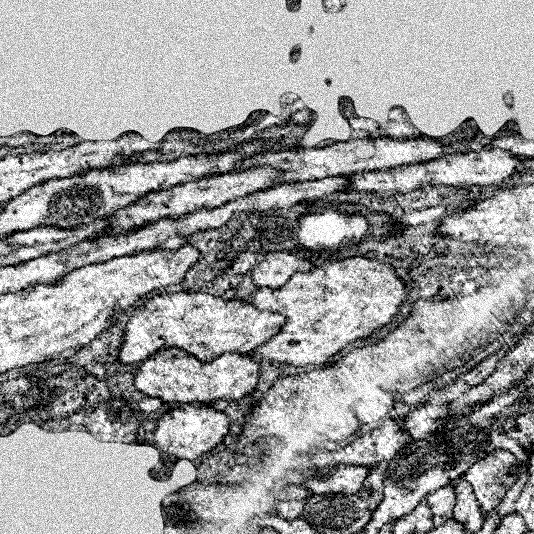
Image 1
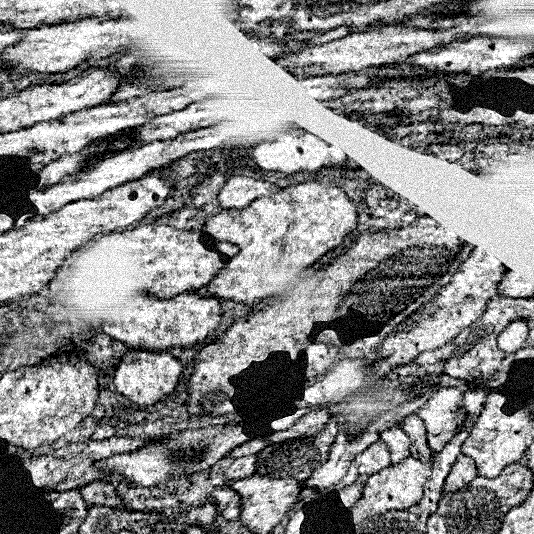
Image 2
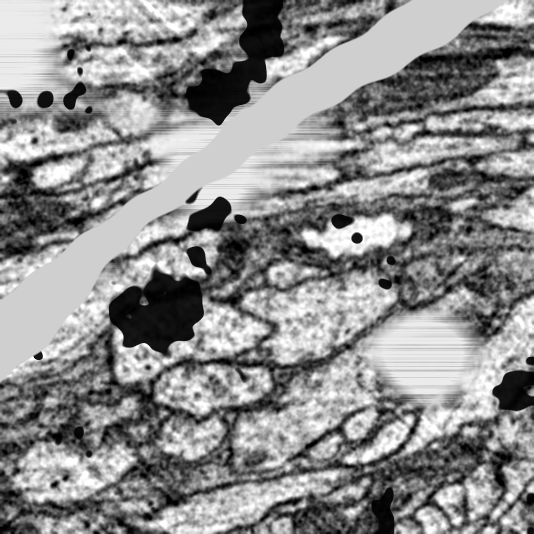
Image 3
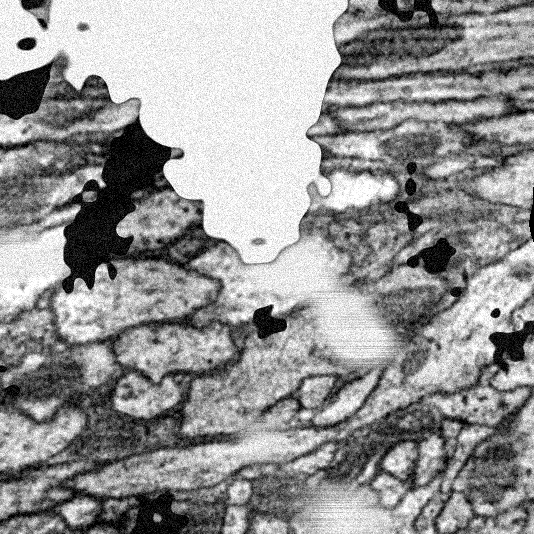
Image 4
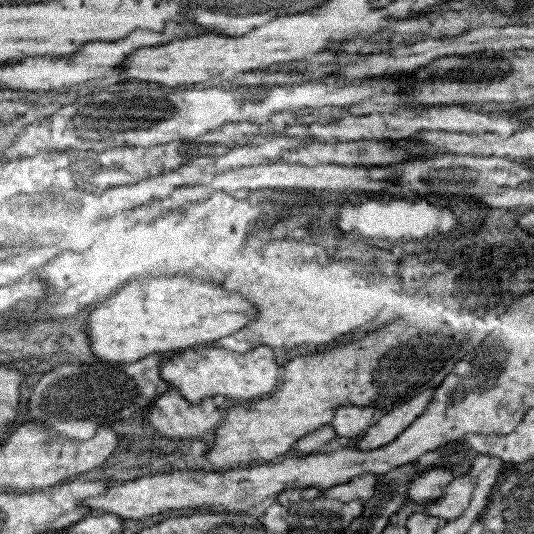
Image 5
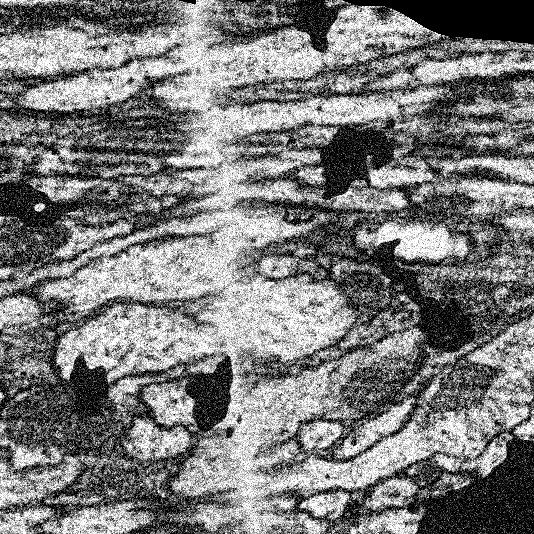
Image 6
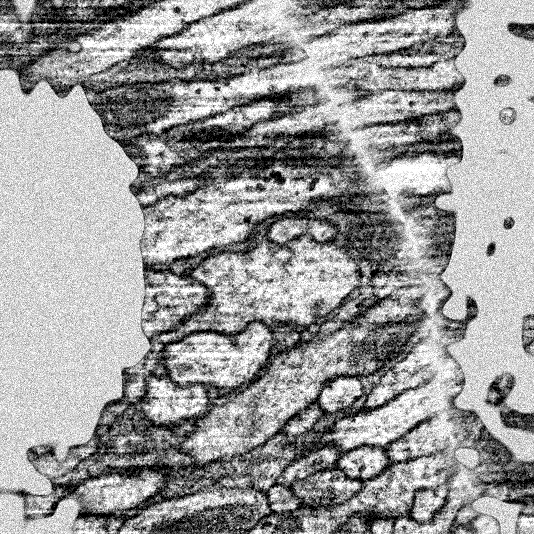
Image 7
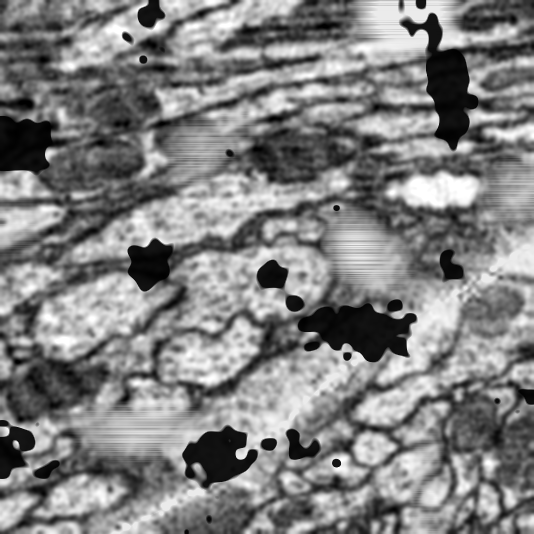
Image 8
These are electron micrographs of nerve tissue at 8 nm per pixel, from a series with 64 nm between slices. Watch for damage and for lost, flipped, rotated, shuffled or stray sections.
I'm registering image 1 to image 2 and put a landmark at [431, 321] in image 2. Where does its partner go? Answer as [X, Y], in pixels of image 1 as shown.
[484, 381]

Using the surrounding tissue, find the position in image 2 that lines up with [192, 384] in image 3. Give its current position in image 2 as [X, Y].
[147, 321]

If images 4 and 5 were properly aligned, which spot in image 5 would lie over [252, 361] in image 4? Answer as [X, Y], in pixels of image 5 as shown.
[294, 386]

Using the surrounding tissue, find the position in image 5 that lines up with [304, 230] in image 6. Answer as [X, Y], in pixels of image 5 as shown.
[310, 213]

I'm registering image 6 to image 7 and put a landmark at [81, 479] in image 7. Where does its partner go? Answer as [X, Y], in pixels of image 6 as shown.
[53, 507]

